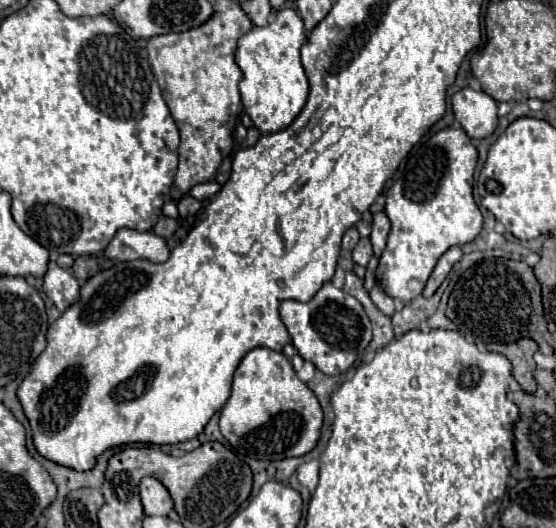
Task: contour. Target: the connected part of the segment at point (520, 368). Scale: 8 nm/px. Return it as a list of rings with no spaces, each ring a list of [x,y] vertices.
[[[521,338],[521,342],[515,342],[515,344],[501,348],[501,354],[505,354],[513,364],[515,380],[529,394],[533,394],[537,388],[537,384],[533,380],[533,370],[535,370],[533,354],[535,352],[537,352],[537,344],[531,338]]]

